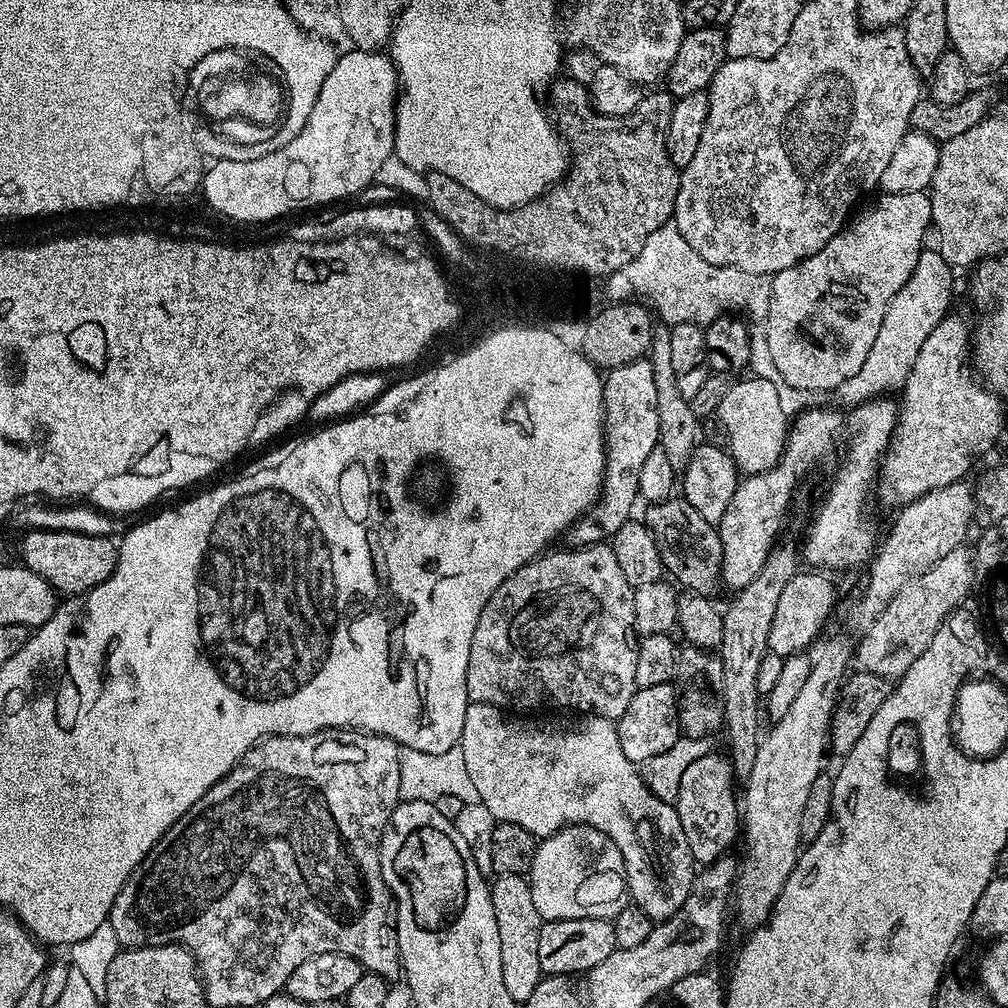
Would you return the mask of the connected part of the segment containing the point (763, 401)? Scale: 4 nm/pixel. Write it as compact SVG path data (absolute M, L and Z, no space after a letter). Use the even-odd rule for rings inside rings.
M757 376L747 379L737 379L732 383L726 398L722 398L722 406L718 406L715 418L724 428L727 447L737 469L744 474L753 474L767 472L780 461L784 441L788 439L790 416L784 413L784 404L780 401L782 392L774 386L774 382L766 382Z

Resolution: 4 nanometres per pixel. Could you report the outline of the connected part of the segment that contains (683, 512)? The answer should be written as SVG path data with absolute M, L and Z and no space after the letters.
M683 499L677 504L660 503L664 504L650 505L642 513L642 519L654 534L654 542L658 542L665 573L669 577L672 575L671 579L689 593L715 597L715 592L722 588L722 542L717 525L706 522L706 518L702 518L702 514L698 514L698 510L694 510L694 506Z

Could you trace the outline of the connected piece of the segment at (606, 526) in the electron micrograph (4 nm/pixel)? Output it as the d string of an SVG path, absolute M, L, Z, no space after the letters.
M648 358L626 366L607 369L604 382L604 483L596 503L579 516L566 533L573 548L605 543L633 515L636 495L642 485L642 473L648 459L659 445L658 393L654 387L654 370Z

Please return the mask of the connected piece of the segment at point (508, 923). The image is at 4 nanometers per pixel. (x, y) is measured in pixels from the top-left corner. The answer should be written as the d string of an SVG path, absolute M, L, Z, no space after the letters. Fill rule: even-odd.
M496 876L490 887L494 918L498 918L498 938L502 941L502 979L506 981L506 994L522 1006L542 978L538 966L538 934L542 923L538 906L534 906L532 885L524 876Z

